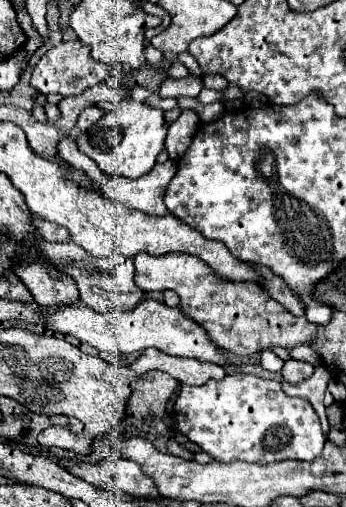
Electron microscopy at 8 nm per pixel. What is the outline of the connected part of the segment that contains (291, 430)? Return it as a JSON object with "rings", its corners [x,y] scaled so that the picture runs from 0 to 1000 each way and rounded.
{"rings":[[[699,736],[653,740],[642,751],[607,748],[584,763],[526,759],[497,807],[491,850],[538,858],[630,909],[902,909],[931,893],[942,870],[925,826],[890,791],[832,783],[803,751]]]}

